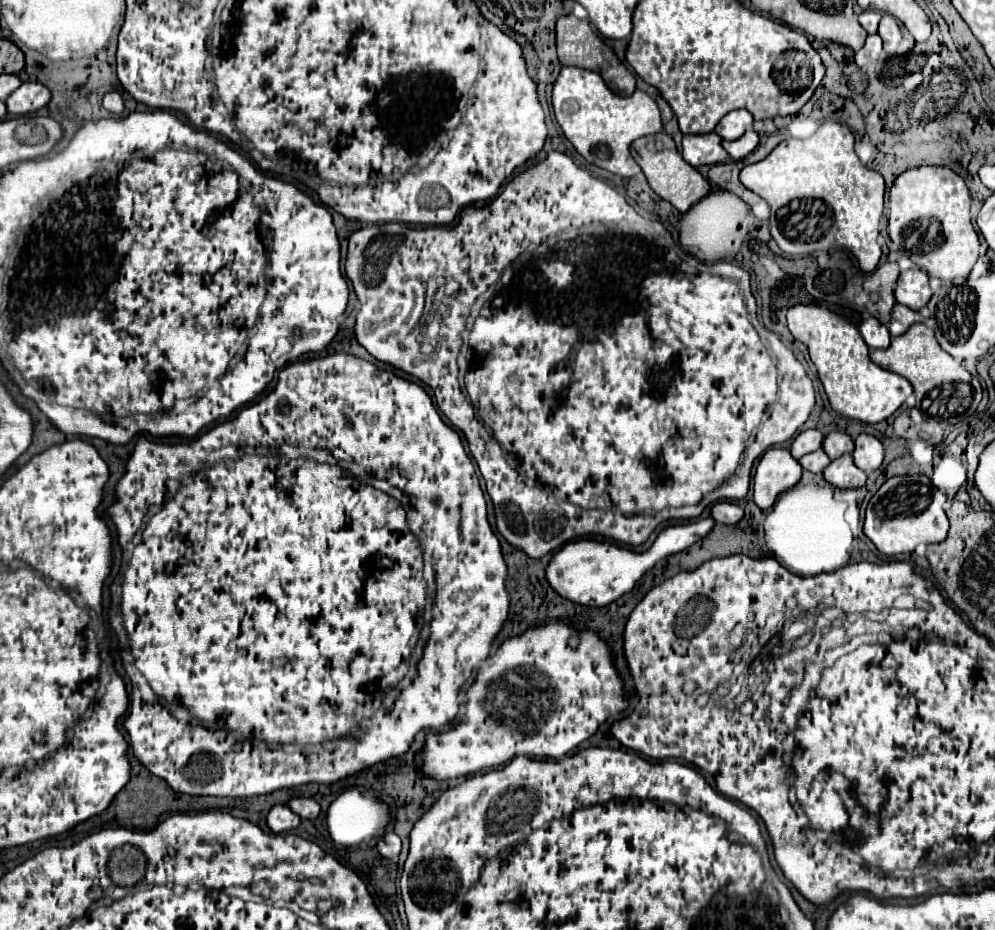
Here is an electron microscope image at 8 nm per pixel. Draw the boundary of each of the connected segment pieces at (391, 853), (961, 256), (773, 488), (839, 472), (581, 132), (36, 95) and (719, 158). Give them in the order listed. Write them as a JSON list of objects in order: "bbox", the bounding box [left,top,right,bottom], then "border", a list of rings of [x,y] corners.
[{"bbox":[377,834,401,858],"border":[[[385,834],[383,840],[379,840],[377,850],[383,858],[399,858],[401,854],[401,840],[397,834]]]},{"bbox":[889,166,979,278],"border":[[[917,166],[897,176],[891,186],[889,236],[929,276],[967,278],[979,258],[979,236],[973,230],[969,210],[969,188],[959,174],[947,166]]]},{"bbox":[753,448,801,508],"border":[[[769,448],[757,466],[753,478],[753,500],[759,508],[773,506],[777,496],[801,480],[801,464],[785,448]]]},{"bbox":[823,454,867,488],"border":[[[843,454],[841,458],[833,460],[823,470],[823,476],[829,484],[833,484],[837,488],[859,488],[867,480],[867,474],[853,464],[851,454]]]},{"bbox":[553,66,663,178],"border":[[[575,66],[561,68],[555,80],[553,112],[559,126],[563,128],[565,138],[587,162],[623,178],[631,178],[641,172],[639,164],[631,156],[631,142],[641,136],[663,132],[659,108],[647,92],[635,90],[627,98],[617,96],[605,86],[603,78],[597,72]]]},{"bbox":[7,82,51,116],"border":[[[23,82],[9,98],[7,98],[7,110],[15,116],[25,116],[41,110],[51,100],[51,92],[37,82]]]},{"bbox":[681,132,729,166],"border":[[[711,132],[711,134],[685,134],[683,136],[683,146],[681,146],[683,160],[689,162],[691,166],[705,166],[705,164],[717,164],[725,162],[729,154],[725,154],[721,146],[721,138]]]}]

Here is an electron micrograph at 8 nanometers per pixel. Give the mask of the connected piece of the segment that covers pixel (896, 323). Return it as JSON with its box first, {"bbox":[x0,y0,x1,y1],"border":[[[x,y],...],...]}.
{"bbox":[889,304,925,336],"border":[[[895,304],[893,306],[893,312],[891,312],[889,332],[891,332],[891,336],[901,336],[915,322],[925,322],[925,318],[919,312],[915,312],[915,310],[911,310],[911,308],[903,306],[903,304]]]}

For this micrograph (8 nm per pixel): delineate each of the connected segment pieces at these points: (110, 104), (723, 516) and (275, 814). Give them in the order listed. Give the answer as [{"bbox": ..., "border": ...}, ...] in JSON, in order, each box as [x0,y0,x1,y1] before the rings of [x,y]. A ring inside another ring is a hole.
[{"bbox":[103,92,125,116],"border":[[[109,92],[109,94],[105,94],[105,98],[103,98],[103,108],[109,110],[111,114],[115,114],[115,116],[121,116],[123,110],[125,110],[125,106],[123,106],[123,100],[121,100],[119,92]]]},{"bbox":[711,502,743,524],"border":[[[717,502],[711,508],[711,518],[719,524],[737,524],[743,518],[743,508],[733,502]]]},{"bbox":[267,804,301,834],"border":[[[277,804],[269,810],[267,814],[267,824],[273,832],[281,834],[281,832],[289,832],[295,830],[301,824],[301,818],[297,814],[293,814],[293,810],[289,810],[289,806]]]}]

